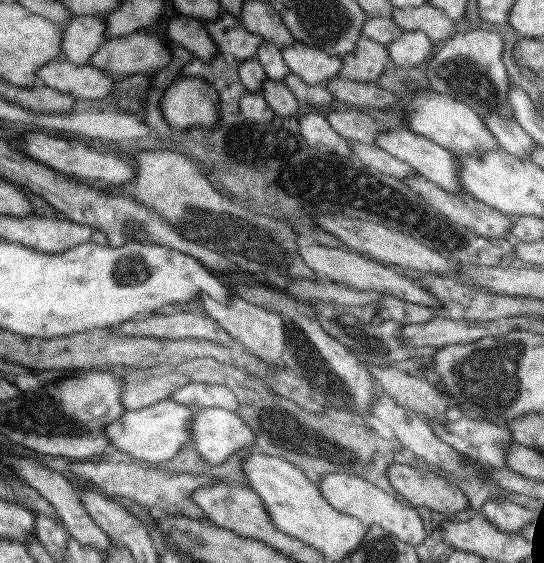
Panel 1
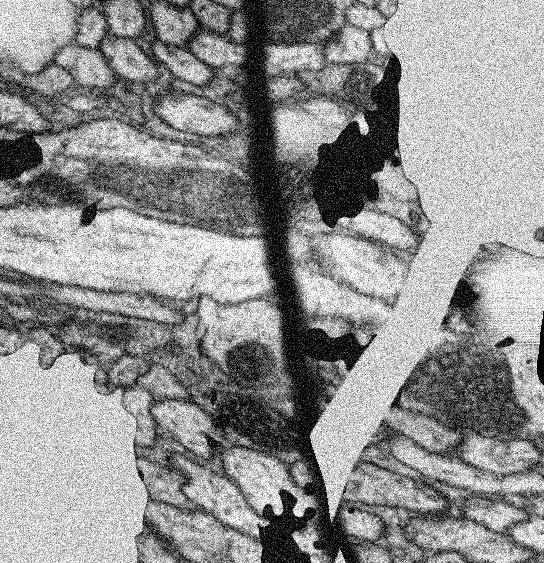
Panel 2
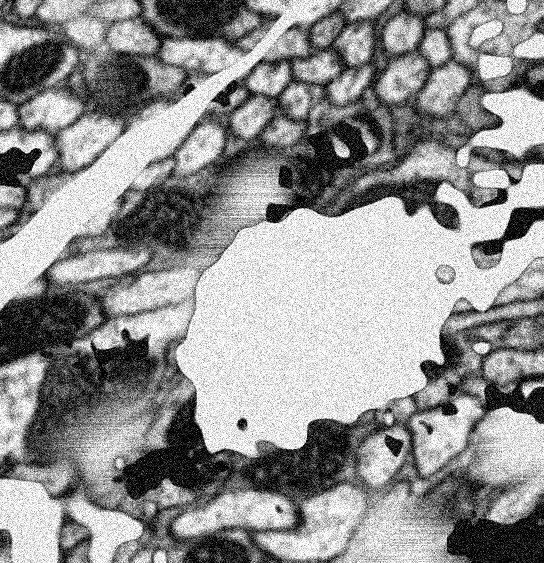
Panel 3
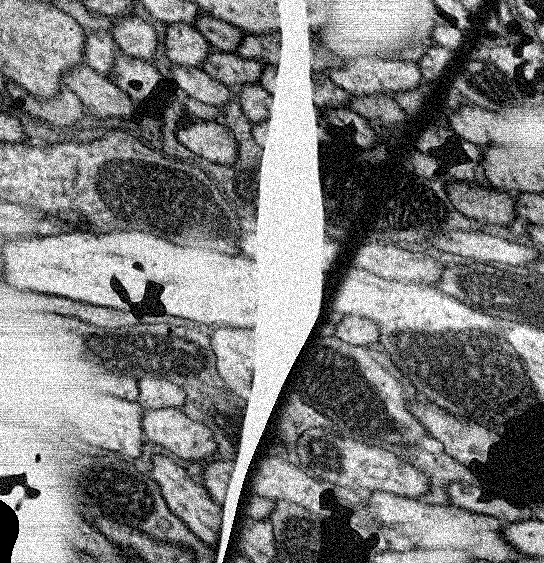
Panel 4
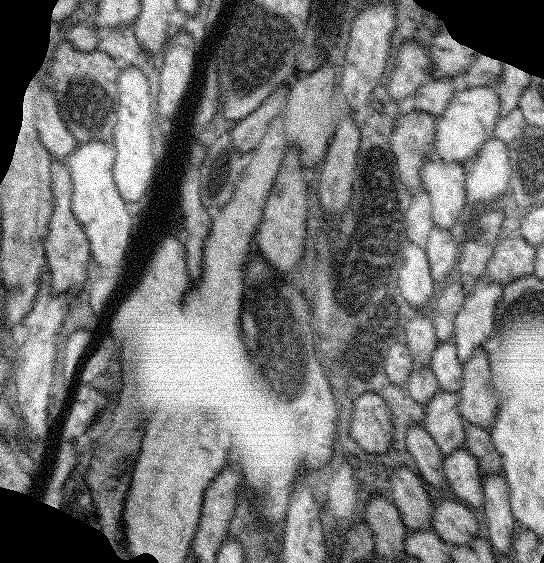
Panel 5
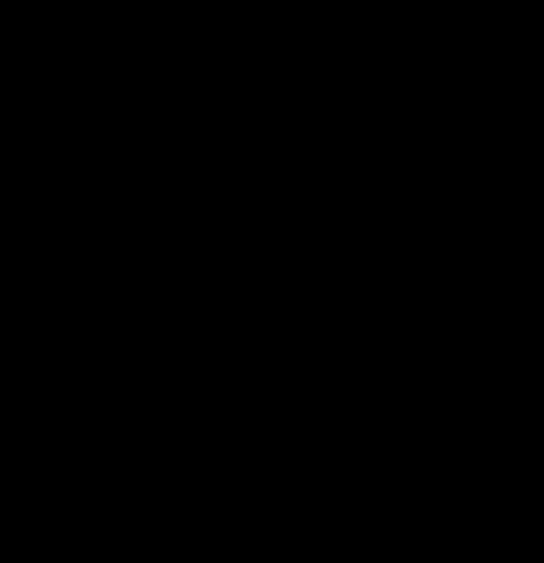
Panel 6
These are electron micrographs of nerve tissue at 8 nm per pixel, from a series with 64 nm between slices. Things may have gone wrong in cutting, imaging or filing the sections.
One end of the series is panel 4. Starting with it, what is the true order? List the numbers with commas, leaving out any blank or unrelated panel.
4, 3, 2, 5, 1

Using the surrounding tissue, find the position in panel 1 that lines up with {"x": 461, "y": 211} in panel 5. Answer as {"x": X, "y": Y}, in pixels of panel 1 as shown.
{"x": 412, "y": 133}

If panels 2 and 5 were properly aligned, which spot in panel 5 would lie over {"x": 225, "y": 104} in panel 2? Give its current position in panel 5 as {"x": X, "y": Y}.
{"x": 388, "y": 395}

